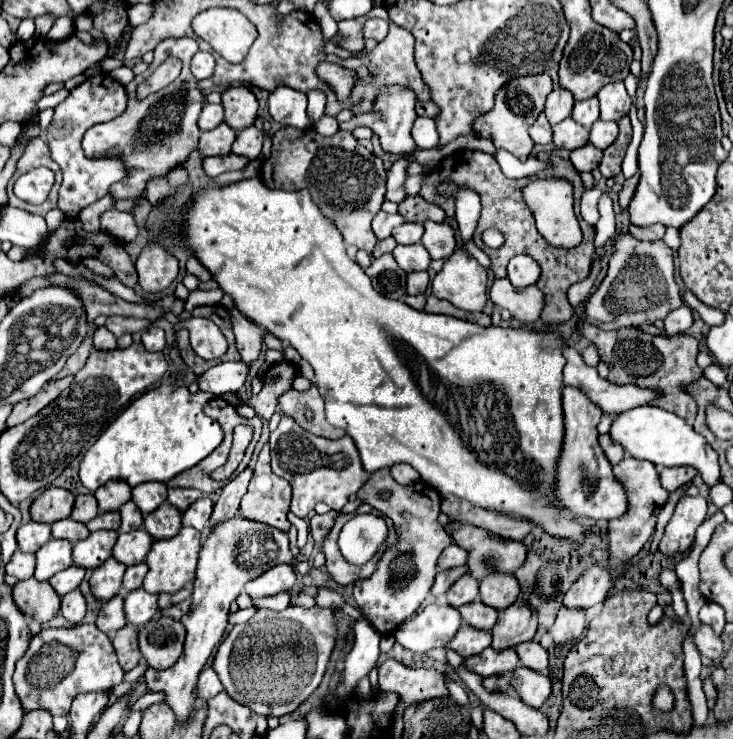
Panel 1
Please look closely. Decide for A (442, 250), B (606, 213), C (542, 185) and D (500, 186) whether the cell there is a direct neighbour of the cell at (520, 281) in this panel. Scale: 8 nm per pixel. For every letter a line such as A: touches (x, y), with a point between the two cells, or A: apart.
A: apart
B: apart
C: apart
D: touches (532, 258)

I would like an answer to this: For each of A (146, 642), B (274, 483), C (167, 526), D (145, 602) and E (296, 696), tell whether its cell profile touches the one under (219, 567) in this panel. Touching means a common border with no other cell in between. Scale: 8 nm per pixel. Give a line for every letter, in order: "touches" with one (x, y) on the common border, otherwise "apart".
A: touches (179, 656)
B: touches (261, 523)
C: apart
D: apart
E: touches (220, 641)

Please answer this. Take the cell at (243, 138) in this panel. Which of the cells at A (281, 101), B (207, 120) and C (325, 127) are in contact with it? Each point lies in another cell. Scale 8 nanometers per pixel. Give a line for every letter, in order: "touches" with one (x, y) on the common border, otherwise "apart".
A: apart
B: apart
C: apart

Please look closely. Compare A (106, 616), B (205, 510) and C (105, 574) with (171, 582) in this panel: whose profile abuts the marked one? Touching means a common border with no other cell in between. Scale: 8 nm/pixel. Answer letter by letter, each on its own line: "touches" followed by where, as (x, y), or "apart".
A: apart
B: touches (194, 527)
C: apart

